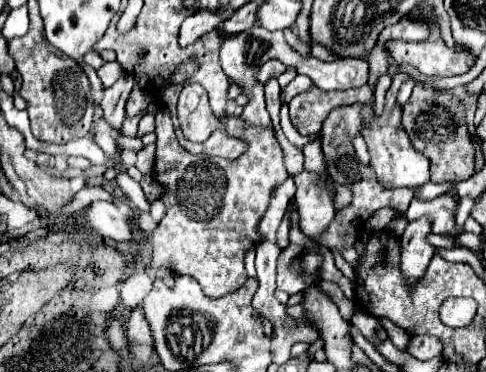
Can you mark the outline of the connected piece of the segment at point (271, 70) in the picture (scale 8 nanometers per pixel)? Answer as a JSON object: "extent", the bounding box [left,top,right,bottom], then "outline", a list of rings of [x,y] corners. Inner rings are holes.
{"extent":[258,59,286,83],"outline":[[[272,59],[262,65],[262,71],[258,73],[258,79],[262,79],[262,83],[266,83],[266,79],[270,79],[272,76],[278,78],[286,69],[286,66],[279,60]]]}

